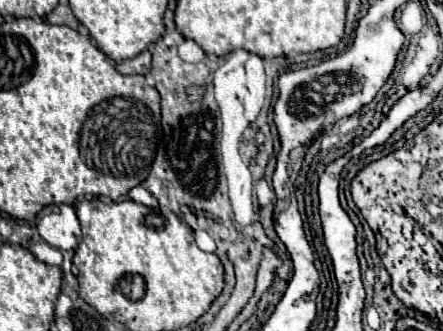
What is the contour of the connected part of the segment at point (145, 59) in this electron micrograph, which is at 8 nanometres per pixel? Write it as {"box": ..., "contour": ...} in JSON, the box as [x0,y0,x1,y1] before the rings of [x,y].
{"box":[116,51,152,75],"contour":[[[142,51],[140,55],[136,55],[136,57],[132,57],[132,59],[126,59],[126,61],[118,63],[116,69],[118,69],[122,75],[134,75],[134,73],[146,75],[146,73],[150,71],[150,61],[152,61],[150,51]]]}

